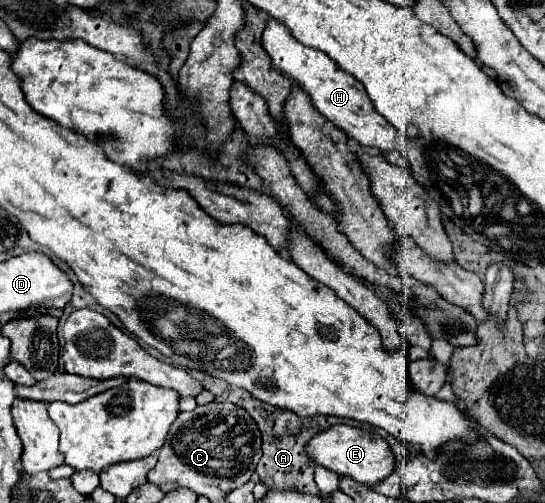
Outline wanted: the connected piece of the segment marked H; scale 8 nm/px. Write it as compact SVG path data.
M275 19L267 21L265 33L263 33L263 49L269 53L273 67L283 71L283 75L287 75L289 79L297 81L309 93L315 109L321 115L325 115L333 125L343 129L349 139L355 139L361 147L377 149L379 153L395 149L395 143L393 143L395 127L389 125L387 119L381 117L373 109L371 99L367 97L363 85L355 77L351 77L349 73L339 69L335 65L335 61L331 61L321 51L295 41L289 35L289 31L283 25L279 25Z

